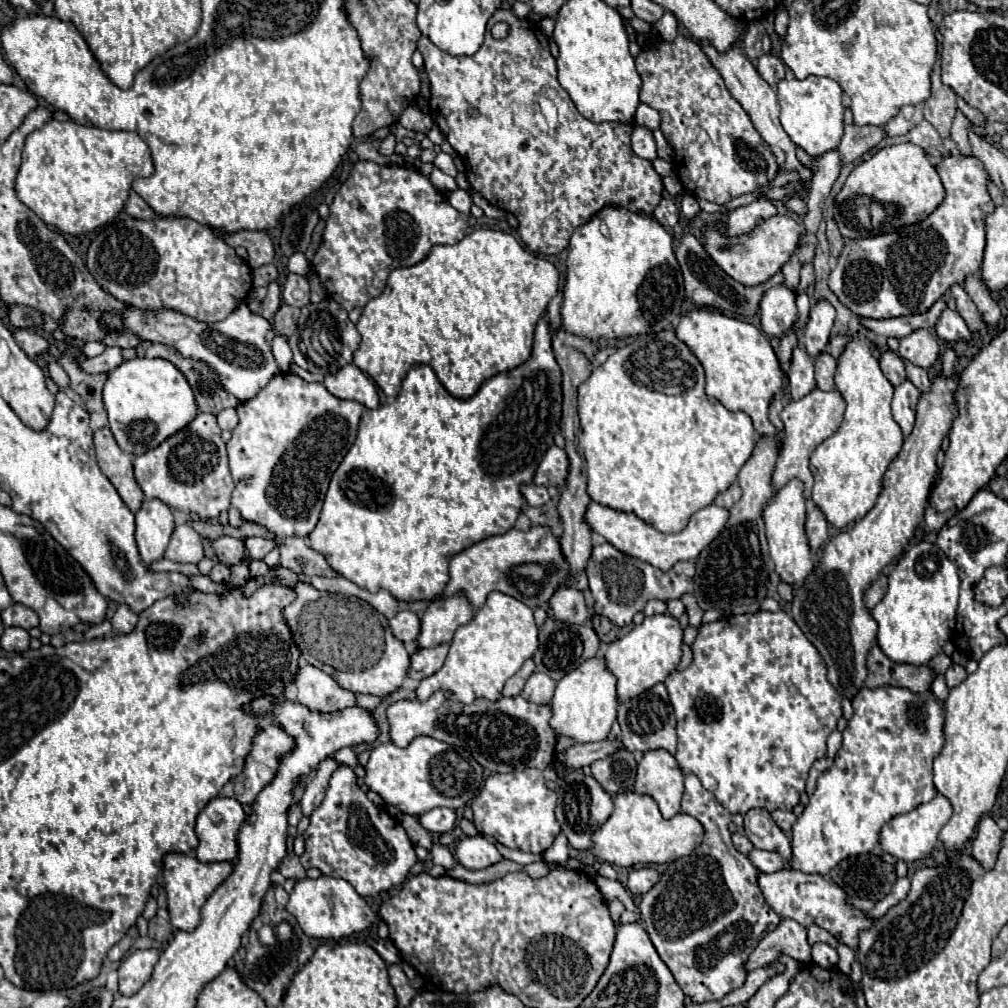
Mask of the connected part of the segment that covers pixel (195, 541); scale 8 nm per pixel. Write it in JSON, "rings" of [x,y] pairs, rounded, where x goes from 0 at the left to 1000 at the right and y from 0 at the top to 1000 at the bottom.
{"rings":[[[177,520],[171,528],[165,554],[179,560],[196,560],[202,554],[200,532],[188,520]]]}

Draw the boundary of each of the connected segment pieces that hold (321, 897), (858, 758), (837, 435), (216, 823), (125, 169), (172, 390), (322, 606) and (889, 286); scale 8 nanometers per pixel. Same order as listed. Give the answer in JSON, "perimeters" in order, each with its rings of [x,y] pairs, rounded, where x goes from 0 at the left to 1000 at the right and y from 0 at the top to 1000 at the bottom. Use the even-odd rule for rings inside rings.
{"perimeters":[[[[317,869],[313,873],[298,873],[288,887],[288,895],[284,903],[294,911],[300,925],[306,931],[341,931],[351,925],[359,925],[371,915],[377,913],[375,905],[371,905],[365,895],[351,883],[351,879],[339,871]]],[[[893,681],[855,683],[845,694],[845,702],[847,708],[835,726],[835,740],[827,752],[827,760],[812,772],[802,800],[786,819],[786,853],[782,859],[788,863],[817,869],[833,853],[865,845],[871,841],[873,821],[881,813],[923,796],[931,788],[925,776],[925,756],[937,740],[937,702],[925,685],[905,687]]],[[[853,327],[831,355],[827,377],[839,397],[839,409],[833,425],[819,435],[804,454],[804,466],[808,470],[806,498],[815,506],[825,524],[839,524],[865,506],[875,486],[875,472],[895,444],[895,427],[883,409],[887,383],[877,375],[865,347],[867,337]]],[[[210,792],[194,813],[194,829],[198,833],[194,851],[198,855],[222,855],[236,849],[236,825],[244,808],[232,792]]],[[[48,119],[42,127],[34,129],[26,139],[22,151],[22,165],[16,177],[16,192],[46,222],[52,222],[65,232],[85,232],[109,220],[123,206],[131,181],[135,177],[149,175],[151,171],[153,171],[153,163],[149,157],[147,143],[135,131],[101,129],[71,119],[65,121]]],[[[131,355],[113,365],[103,383],[103,403],[117,442],[135,452],[159,442],[185,425],[196,411],[192,387],[185,373],[171,359],[161,355]]],[[[304,577],[294,579],[294,597],[284,601],[282,613],[300,643],[302,653],[329,671],[339,683],[351,688],[387,690],[405,669],[407,651],[401,639],[391,633],[385,615],[365,597],[351,591],[313,585]]],[[[940,155],[935,159],[931,173],[938,187],[937,200],[913,222],[899,224],[891,230],[873,232],[865,236],[839,238],[835,252],[831,254],[829,266],[823,270],[821,284],[831,298],[855,315],[887,315],[895,312],[915,312],[921,308],[946,280],[954,282],[956,276],[972,268],[976,252],[976,212],[986,208],[986,200],[980,194],[980,171],[974,161],[966,155]]]]}

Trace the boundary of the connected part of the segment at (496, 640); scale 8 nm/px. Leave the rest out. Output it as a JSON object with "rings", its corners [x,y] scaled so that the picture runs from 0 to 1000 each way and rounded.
{"rings":[[[486,587],[482,599],[472,605],[470,613],[452,625],[440,661],[433,669],[421,673],[413,688],[417,694],[423,694],[431,687],[442,683],[448,687],[450,694],[458,698],[466,698],[476,690],[494,694],[500,677],[516,665],[522,653],[530,651],[532,643],[534,623],[530,617],[530,607],[520,597],[504,589]]]}

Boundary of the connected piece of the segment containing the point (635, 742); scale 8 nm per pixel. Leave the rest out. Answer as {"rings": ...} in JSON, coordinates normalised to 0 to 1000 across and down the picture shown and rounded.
{"rings":[[[651,679],[625,694],[617,694],[613,698],[613,718],[617,722],[615,736],[625,746],[643,746],[651,742],[659,742],[665,748],[671,746],[671,712],[659,679]]]}

